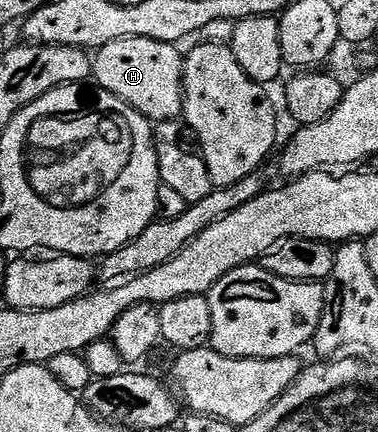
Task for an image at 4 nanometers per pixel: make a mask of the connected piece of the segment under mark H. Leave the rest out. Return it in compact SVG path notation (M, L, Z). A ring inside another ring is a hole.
M117 39L103 45L93 57L93 81L98 88L117 95L152 123L174 121L183 111L183 59L175 45L157 39Z

